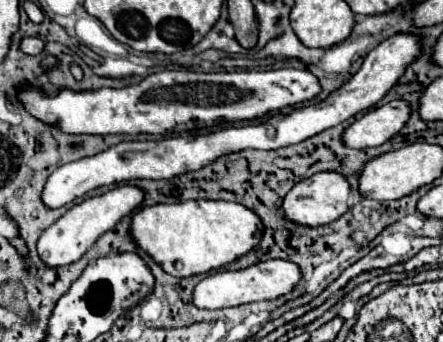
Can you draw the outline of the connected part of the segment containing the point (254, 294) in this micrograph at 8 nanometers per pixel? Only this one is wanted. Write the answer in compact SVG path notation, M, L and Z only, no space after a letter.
M267 260L267 262L257 262L255 266L249 266L245 270L237 272L217 272L213 276L207 276L201 280L195 290L193 290L193 302L197 308L231 308L231 306L241 306L257 300L275 300L283 294L289 294L297 282L301 280L301 270L295 262L291 260Z

